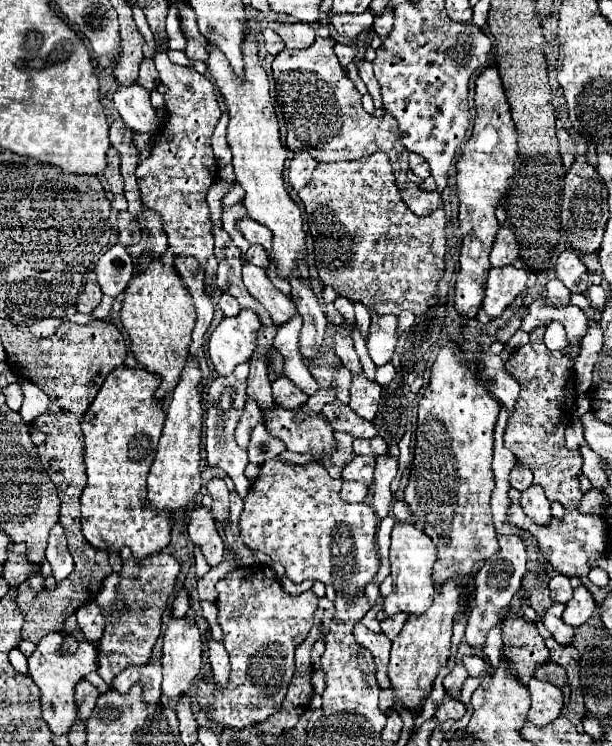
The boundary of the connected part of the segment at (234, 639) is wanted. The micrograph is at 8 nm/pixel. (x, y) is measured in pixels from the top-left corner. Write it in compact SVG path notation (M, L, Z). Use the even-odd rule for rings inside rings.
M265 564L243 566L229 572L217 582L217 592L217 616L225 634L223 644L231 658L231 676L225 690L217 690L213 678L199 680L197 702L221 728L245 728L281 708L295 670L295 648L311 630L319 598L311 590L297 596L287 594L277 574Z

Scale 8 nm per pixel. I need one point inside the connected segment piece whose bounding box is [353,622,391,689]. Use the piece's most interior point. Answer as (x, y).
(377, 644)

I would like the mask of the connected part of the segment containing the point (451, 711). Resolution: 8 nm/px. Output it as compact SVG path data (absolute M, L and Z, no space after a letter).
M445 696L445 702L437 708L435 718L437 718L437 722L445 722L449 718L459 720L459 718L463 718L463 714L465 714L465 706L459 700L455 700L451 696Z

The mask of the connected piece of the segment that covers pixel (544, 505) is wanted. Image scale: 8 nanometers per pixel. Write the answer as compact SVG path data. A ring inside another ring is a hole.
M531 484L527 490L521 492L521 506L527 516L531 516L537 524L549 524L551 520L551 508L549 500L541 486Z

